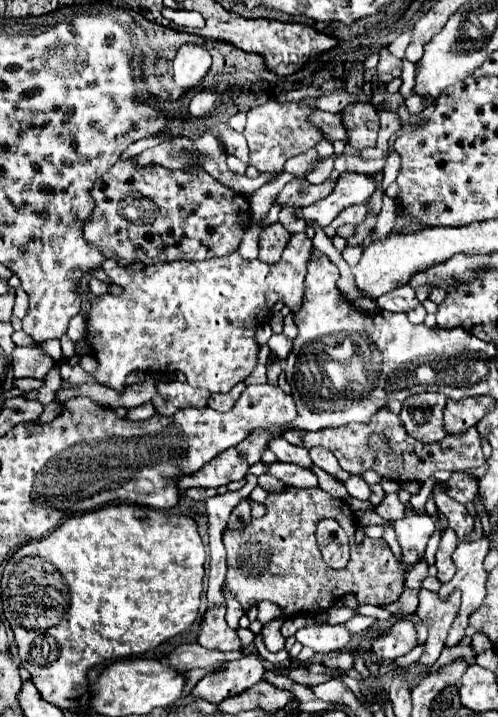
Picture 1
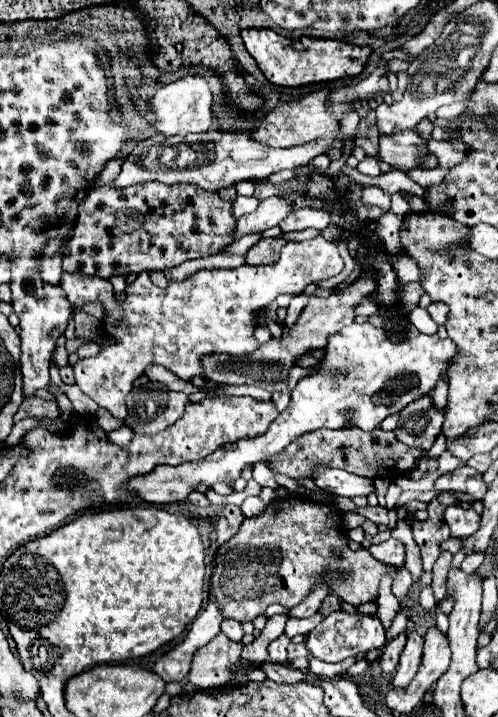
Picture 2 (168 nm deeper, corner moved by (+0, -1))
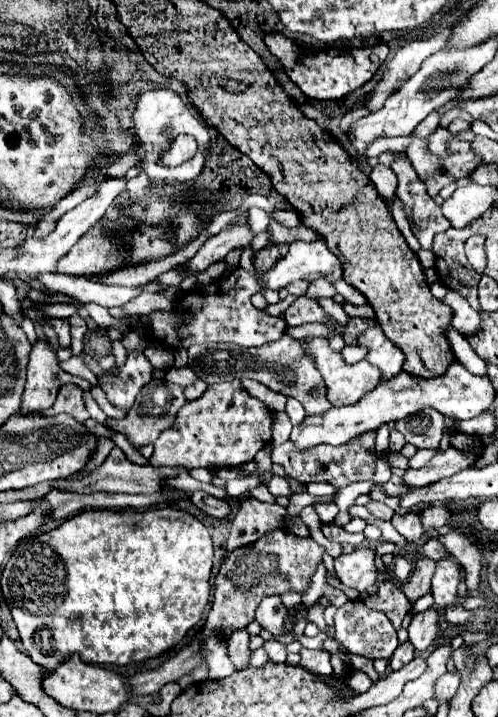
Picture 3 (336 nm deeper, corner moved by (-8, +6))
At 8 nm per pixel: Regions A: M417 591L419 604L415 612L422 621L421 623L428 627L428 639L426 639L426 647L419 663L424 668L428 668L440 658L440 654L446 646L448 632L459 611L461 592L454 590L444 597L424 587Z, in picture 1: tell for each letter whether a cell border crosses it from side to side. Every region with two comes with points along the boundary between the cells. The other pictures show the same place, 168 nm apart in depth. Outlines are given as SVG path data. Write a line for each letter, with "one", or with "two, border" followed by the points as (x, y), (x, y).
A: one

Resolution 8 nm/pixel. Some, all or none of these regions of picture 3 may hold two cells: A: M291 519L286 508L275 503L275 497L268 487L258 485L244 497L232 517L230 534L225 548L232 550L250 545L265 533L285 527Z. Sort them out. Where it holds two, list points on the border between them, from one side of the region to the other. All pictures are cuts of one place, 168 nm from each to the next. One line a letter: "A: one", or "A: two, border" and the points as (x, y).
A: two, border (249, 496), (262, 502), (274, 503)

